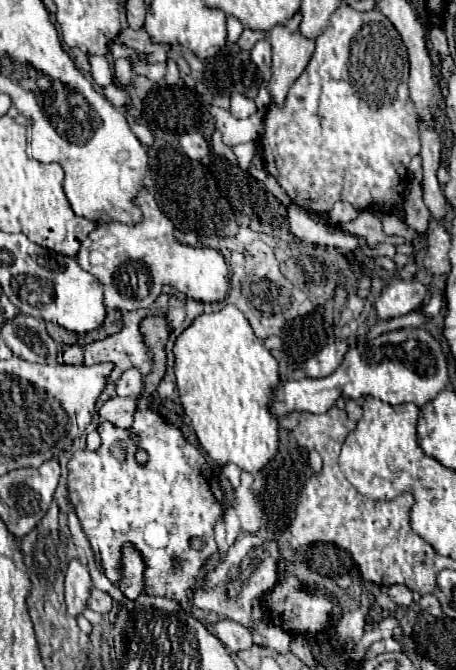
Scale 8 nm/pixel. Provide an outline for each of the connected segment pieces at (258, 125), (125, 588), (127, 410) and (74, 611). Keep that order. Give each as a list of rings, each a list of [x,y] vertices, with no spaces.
[[[212,106],[210,112],[214,116],[216,130],[222,132],[222,140],[228,148],[256,140],[258,132],[262,132],[262,128],[264,128],[262,126],[264,112],[260,112],[260,110],[256,114],[252,114],[250,118],[244,118],[244,120],[234,118],[228,110],[222,110],[222,108],[216,108],[216,106]]]
[[[130,542],[124,544],[122,546],[122,578],[120,578],[120,590],[130,600],[136,600],[140,596],[140,592],[144,592],[144,588],[146,588],[144,570],[146,570],[144,556]]]
[[[112,396],[106,404],[102,404],[100,418],[112,422],[118,428],[130,428],[134,412],[136,412],[136,400],[134,398]]]
[[[74,558],[70,562],[70,566],[68,566],[66,584],[64,584],[66,606],[68,606],[68,612],[72,616],[82,614],[82,610],[86,608],[86,602],[88,602],[88,596],[90,596],[90,588],[92,588],[92,580],[90,580],[88,568],[78,558]]]

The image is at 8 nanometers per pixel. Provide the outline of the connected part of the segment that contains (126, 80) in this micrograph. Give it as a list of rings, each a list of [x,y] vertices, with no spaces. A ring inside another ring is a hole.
[[[124,58],[116,60],[116,64],[114,64],[114,76],[116,76],[116,82],[122,84],[122,86],[134,82],[134,78],[136,78],[136,74],[130,70],[130,62],[124,60]]]

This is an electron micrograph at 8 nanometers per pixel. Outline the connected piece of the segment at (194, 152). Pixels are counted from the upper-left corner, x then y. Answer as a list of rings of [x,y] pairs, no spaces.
[[[200,132],[182,134],[180,136],[180,146],[188,154],[188,158],[200,160],[204,164],[210,164],[210,146],[208,146],[206,138]]]

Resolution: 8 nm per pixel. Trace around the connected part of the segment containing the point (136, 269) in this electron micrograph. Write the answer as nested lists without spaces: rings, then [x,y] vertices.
[[[142,188],[138,192],[138,196],[134,198],[134,204],[142,210],[142,222],[138,222],[134,226],[128,226],[124,222],[98,224],[96,230],[82,242],[80,252],[76,256],[78,264],[104,284],[104,304],[108,308],[116,308],[116,310],[148,308],[162,294],[162,286],[172,286],[174,290],[178,290],[198,302],[224,300],[228,294],[228,288],[230,288],[230,280],[228,280],[228,264],[222,258],[222,254],[214,248],[192,248],[188,244],[180,244],[174,238],[174,224],[160,210],[160,206],[156,204],[156,200],[148,192],[148,188]]]

